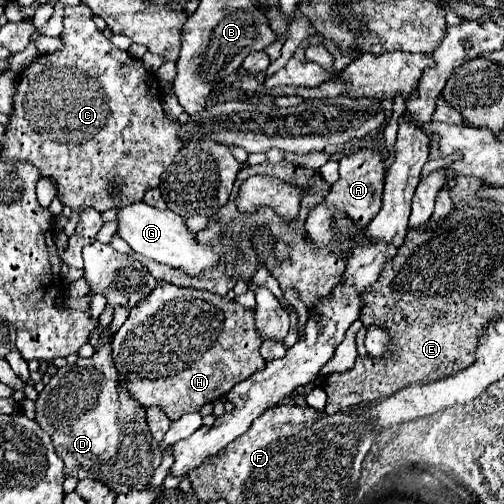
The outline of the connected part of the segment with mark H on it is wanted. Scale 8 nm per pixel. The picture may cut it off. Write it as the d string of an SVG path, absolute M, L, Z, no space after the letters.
M160 283L130 311L130 317L114 333L112 355L118 373L124 377L124 387L132 393L132 397L142 407L158 405L172 421L176 421L188 411L200 411L202 405L226 397L236 383L264 369L266 361L260 355L260 345L262 341L256 337L252 309L242 307L230 297Z

